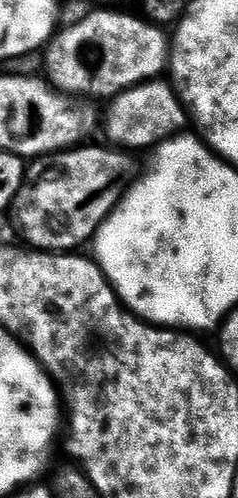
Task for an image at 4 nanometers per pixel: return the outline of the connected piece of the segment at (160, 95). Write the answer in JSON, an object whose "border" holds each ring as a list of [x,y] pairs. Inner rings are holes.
{"border":[[[151,80],[139,86],[131,87],[113,97],[108,112],[106,130],[113,145],[128,150],[155,147],[167,138],[175,137],[187,129],[190,114],[178,97],[177,91],[162,80]]]}

